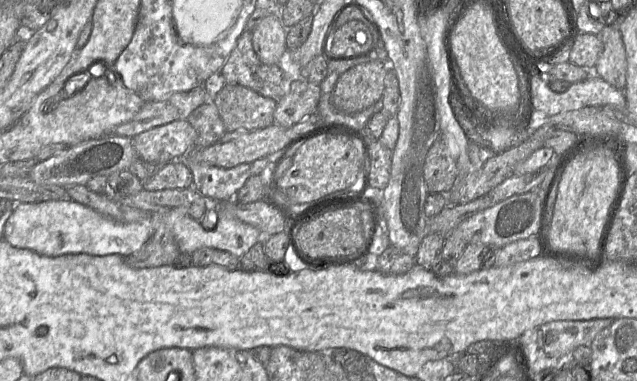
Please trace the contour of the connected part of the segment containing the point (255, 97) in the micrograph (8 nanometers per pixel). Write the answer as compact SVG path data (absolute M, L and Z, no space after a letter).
M227 83L213 101L227 132L260 129L274 123L276 102L250 88Z

